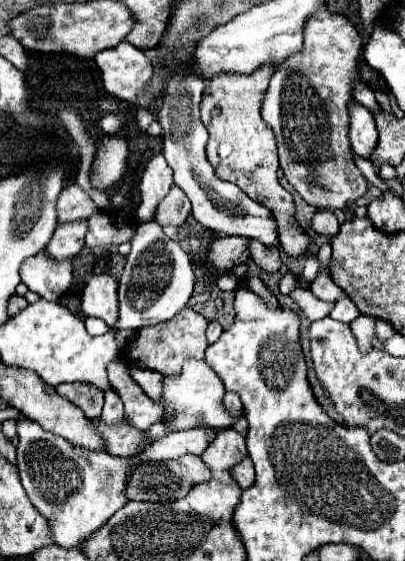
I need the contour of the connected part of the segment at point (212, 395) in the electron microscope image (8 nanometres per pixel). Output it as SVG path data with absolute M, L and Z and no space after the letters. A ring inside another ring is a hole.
M199 360L185 362L183 372L179 376L165 376L165 384L163 384L161 404L169 402L173 406L173 424L169 426L169 430L177 432L177 430L195 428L195 426L199 426L199 422L205 422L207 426L213 426L219 430L233 426L239 418L233 416L223 406L225 392L221 379L205 362L199 362Z

